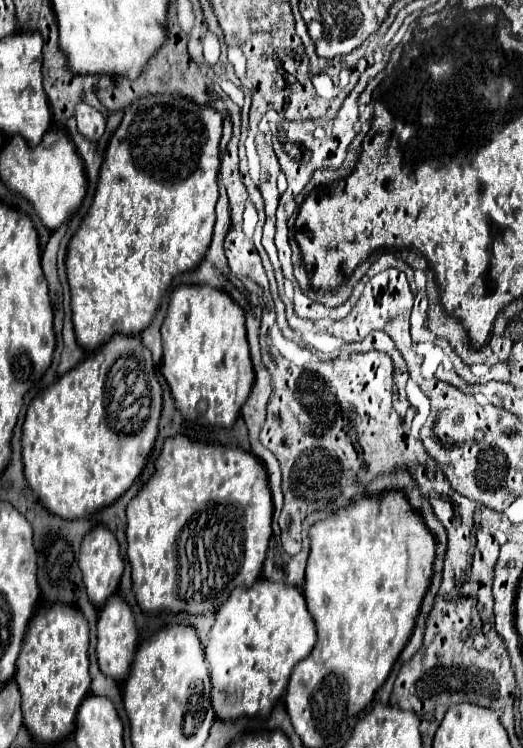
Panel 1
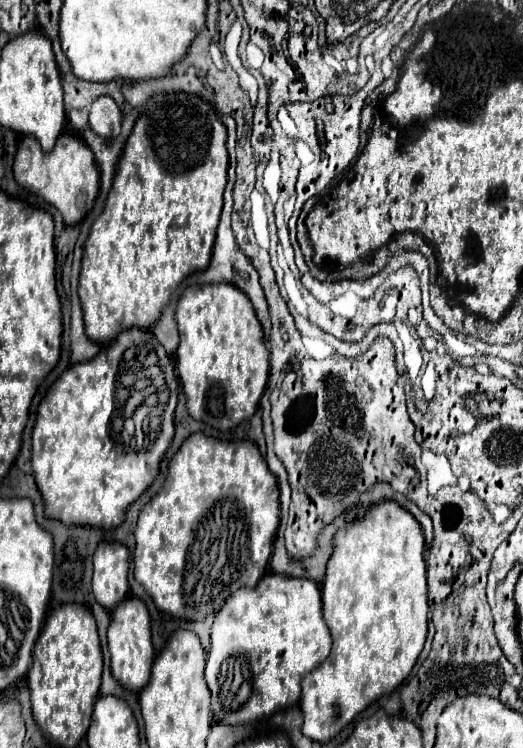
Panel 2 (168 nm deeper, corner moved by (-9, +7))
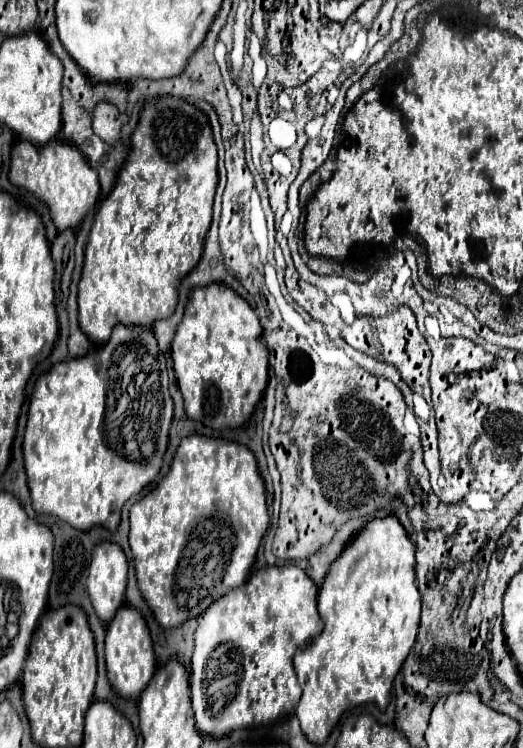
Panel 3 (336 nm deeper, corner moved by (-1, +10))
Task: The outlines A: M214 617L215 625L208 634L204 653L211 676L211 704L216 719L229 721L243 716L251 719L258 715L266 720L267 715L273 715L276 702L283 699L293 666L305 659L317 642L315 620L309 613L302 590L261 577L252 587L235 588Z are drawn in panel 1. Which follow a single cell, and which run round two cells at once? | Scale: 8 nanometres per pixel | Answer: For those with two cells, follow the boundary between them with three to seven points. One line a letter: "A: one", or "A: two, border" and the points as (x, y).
A: one

